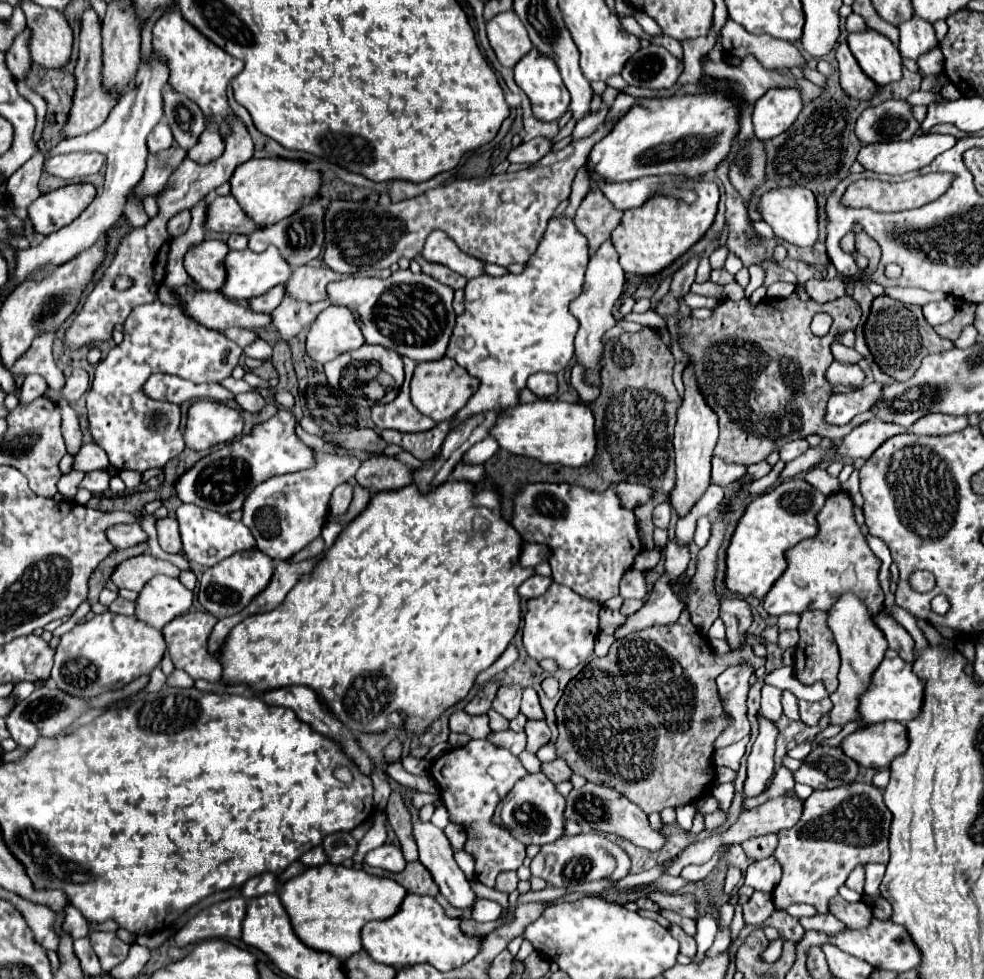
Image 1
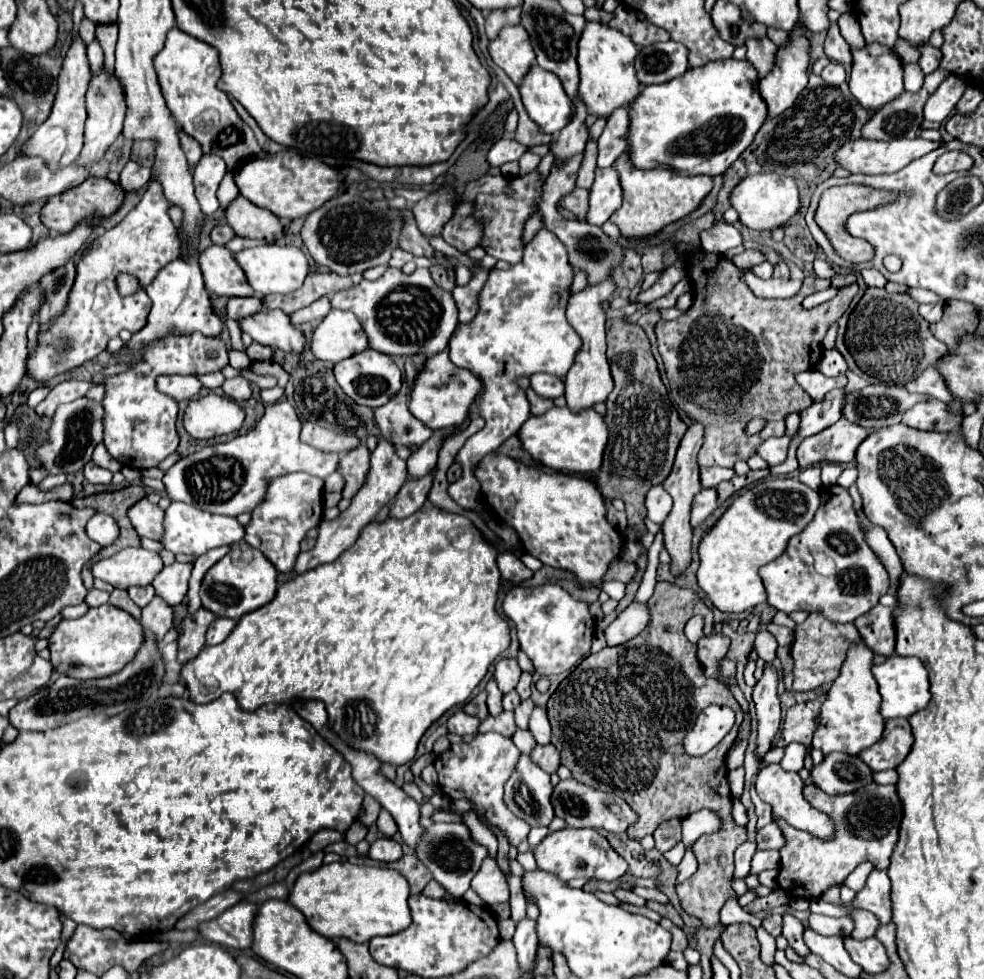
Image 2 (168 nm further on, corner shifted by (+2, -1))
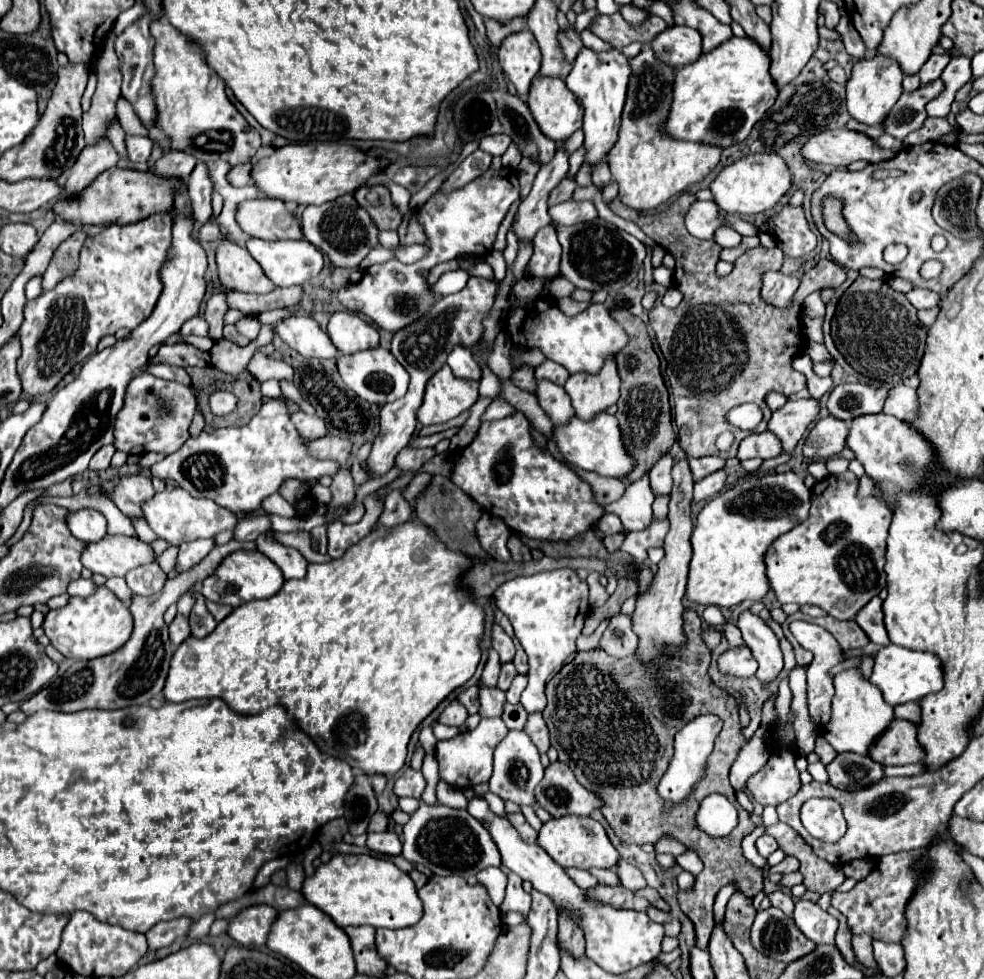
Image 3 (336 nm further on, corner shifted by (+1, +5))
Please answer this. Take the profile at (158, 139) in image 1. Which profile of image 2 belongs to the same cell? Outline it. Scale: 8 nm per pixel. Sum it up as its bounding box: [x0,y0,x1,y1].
[130,140,156,168]

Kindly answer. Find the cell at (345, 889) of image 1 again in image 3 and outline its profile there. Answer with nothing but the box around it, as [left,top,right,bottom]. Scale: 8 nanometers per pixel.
[301,854,423,928]

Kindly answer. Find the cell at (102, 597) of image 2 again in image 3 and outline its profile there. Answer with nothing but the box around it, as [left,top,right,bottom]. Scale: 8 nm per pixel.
[67,578,99,596]

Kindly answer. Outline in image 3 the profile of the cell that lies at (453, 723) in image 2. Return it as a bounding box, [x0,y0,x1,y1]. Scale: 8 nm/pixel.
[439,700,467,726]

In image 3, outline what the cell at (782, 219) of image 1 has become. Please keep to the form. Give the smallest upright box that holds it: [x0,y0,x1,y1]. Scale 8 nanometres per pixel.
[711,154,793,214]

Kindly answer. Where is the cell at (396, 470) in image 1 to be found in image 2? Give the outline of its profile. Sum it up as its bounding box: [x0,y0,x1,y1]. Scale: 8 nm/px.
[338,444,370,498]

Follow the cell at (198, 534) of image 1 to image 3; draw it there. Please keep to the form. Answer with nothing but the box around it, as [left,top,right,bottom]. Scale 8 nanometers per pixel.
[143,488,237,544]

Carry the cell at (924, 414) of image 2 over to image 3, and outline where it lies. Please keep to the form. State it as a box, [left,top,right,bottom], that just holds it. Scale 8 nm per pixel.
[885,384,919,422]

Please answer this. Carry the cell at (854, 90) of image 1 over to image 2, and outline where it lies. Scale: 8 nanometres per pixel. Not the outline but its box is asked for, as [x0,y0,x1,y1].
[824,22,852,64]

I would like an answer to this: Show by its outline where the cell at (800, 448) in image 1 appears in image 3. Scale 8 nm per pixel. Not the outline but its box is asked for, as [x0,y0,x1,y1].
[737,432,781,460]

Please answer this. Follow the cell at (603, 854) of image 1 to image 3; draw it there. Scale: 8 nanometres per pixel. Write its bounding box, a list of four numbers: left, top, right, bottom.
[537,816,619,870]

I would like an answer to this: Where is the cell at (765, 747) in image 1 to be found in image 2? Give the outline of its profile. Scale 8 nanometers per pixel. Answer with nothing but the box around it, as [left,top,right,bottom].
[752,664,780,760]

